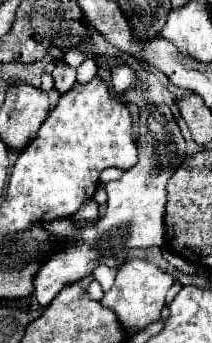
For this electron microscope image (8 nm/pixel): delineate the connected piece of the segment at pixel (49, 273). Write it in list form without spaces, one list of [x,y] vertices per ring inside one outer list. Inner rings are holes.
[[[156,105],[152,113],[150,113],[150,107],[148,107],[148,111],[144,107],[142,115],[146,115],[146,117],[140,119],[140,123],[138,123],[138,163],[132,169],[128,169],[122,175],[122,179],[104,183],[104,189],[108,193],[108,211],[106,211],[106,215],[100,217],[100,221],[96,225],[92,225],[90,229],[82,229],[82,233],[70,233],[70,225],[74,225],[72,221],[54,221],[54,225],[44,225],[52,233],[58,233],[58,237],[62,237],[62,241],[66,241],[66,249],[62,249],[62,253],[58,253],[58,257],[52,257],[50,261],[46,261],[46,265],[42,265],[42,269],[38,271],[38,277],[34,279],[34,297],[38,299],[40,305],[48,305],[52,301],[52,297],[56,297],[66,285],[78,283],[86,275],[92,275],[92,271],[98,265],[118,268],[121,263],[126,261],[128,251],[136,245],[150,245],[150,247],[152,245],[162,247],[164,245],[166,181],[178,169],[178,165],[182,165],[182,161],[186,157],[186,141],[184,141],[184,137],[180,133],[180,127],[178,127],[178,123],[176,123],[168,105]]]

